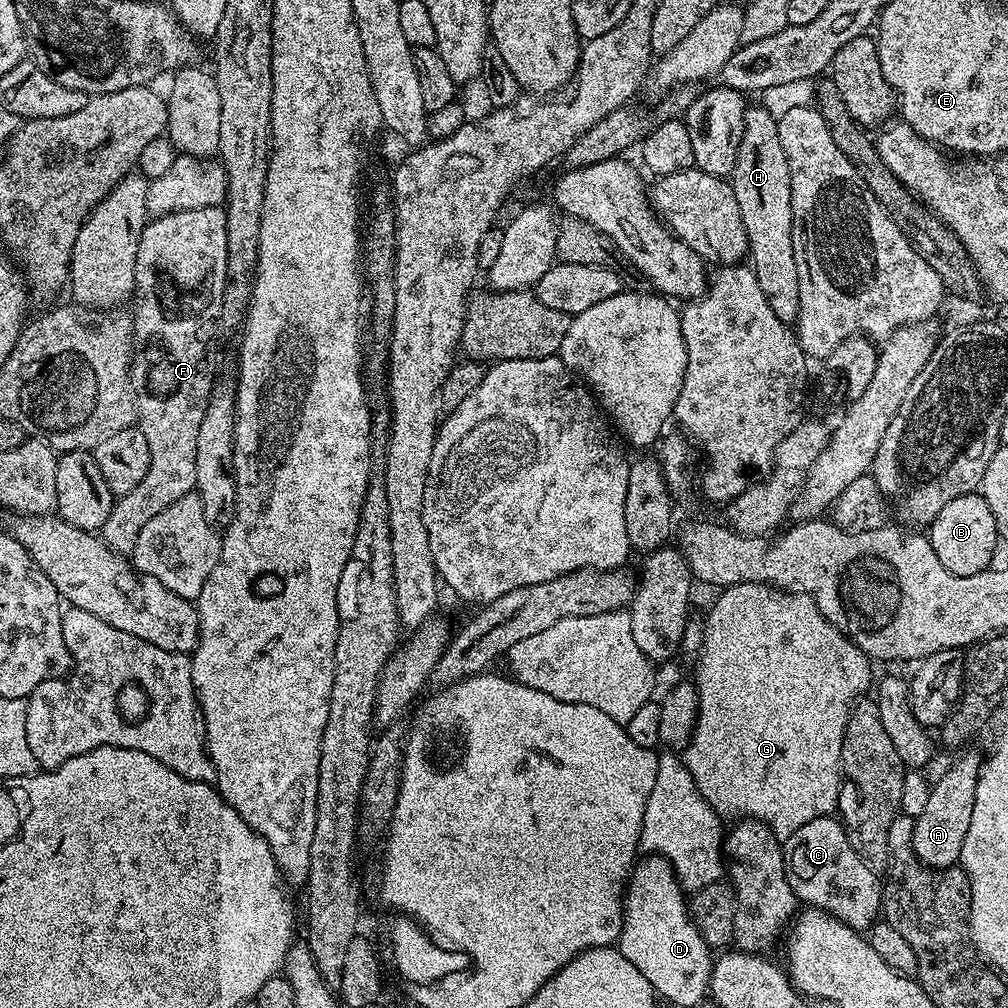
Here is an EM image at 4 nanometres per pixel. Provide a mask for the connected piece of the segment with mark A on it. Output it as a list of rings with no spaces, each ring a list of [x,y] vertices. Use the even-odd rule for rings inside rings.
[[[974,752],[966,753],[961,753],[962,756],[937,780],[922,806],[922,812],[913,821],[912,848],[917,861],[932,870],[948,870],[959,863],[961,848],[973,818],[983,759]]]

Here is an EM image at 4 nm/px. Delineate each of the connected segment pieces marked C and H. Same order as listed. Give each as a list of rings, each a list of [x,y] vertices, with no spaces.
[[[819,816],[806,826],[798,826],[790,840],[783,841],[784,869],[786,879],[790,882],[790,890],[794,890],[797,901],[809,908],[820,908],[823,912],[831,912],[834,918],[838,918],[846,926],[857,930],[871,929],[877,923],[882,912],[882,887],[881,877],[858,858],[854,846],[850,846],[850,838],[846,834],[843,823],[832,816]]]
[[[763,106],[745,107],[744,110],[744,129],[742,130],[742,142],[738,142],[738,158],[734,162],[734,170],[730,177],[730,183],[734,190],[734,198],[738,198],[738,210],[742,214],[742,224],[746,226],[746,236],[748,238],[748,255],[752,272],[758,278],[758,287],[762,289],[762,294],[766,294],[766,302],[774,310],[774,314],[783,324],[795,325],[798,318],[798,262],[794,262],[794,234],[792,233],[792,207],[790,206],[790,162],[786,162],[786,150],[782,150],[782,138],[778,138],[777,117],[770,114]]]

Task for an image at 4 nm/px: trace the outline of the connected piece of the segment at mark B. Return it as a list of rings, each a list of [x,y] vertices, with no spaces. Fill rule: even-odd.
[[[979,491],[967,492],[954,498],[954,502],[946,502],[946,506],[938,510],[938,518],[934,518],[926,535],[934,546],[934,554],[938,554],[938,562],[942,562],[950,574],[969,576],[993,567],[995,560],[992,559],[996,556],[996,544],[998,545],[1000,535],[994,522],[994,513]]]

